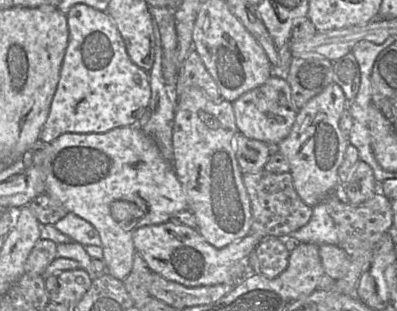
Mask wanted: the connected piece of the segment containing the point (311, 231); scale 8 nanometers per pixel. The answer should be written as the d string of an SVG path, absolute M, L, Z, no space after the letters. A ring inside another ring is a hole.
M325 201L312 207L312 215L308 223L301 228L285 235L285 241L289 241L291 250L296 243L314 243L317 246L323 244L338 245L338 235L335 224L327 211Z

